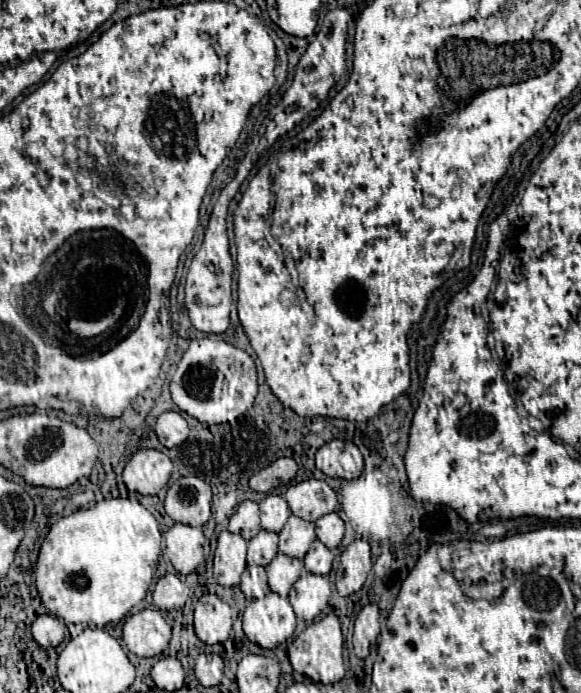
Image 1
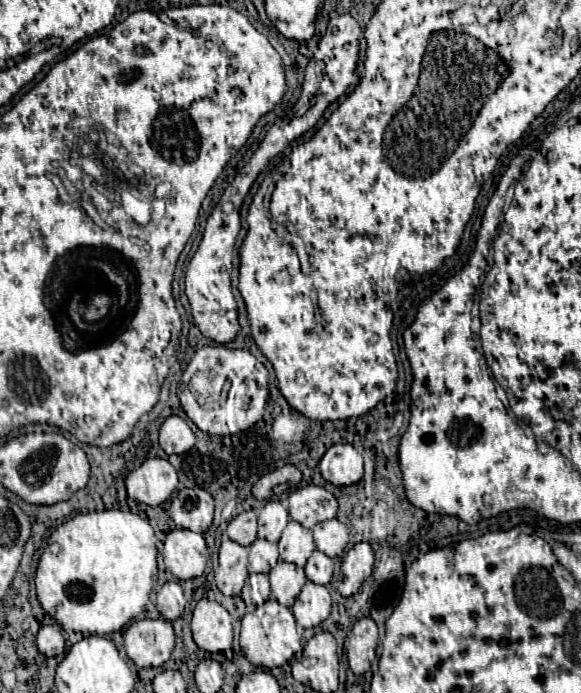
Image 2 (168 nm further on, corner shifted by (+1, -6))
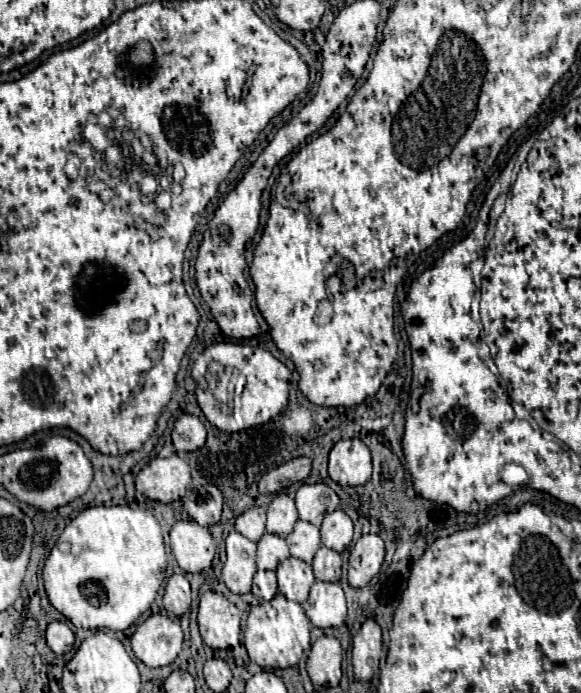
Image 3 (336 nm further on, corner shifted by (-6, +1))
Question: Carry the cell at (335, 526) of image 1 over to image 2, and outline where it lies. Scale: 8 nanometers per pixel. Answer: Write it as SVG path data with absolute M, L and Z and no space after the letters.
M329 519L329 521L317 523L313 527L313 533L315 533L315 545L321 553L325 553L327 557L341 557L349 541L349 531L345 523L337 519Z

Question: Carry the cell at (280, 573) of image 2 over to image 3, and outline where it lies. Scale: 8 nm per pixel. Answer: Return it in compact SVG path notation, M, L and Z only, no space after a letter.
M288 558L276 568L276 574L278 574L278 590L288 600L294 600L298 604L308 600L308 592L316 582L310 564L298 558Z

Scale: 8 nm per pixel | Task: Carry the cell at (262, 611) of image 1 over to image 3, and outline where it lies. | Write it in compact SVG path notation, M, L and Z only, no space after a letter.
M276 594L270 602L254 606L246 620L244 646L252 662L264 668L296 666L302 656L310 652L310 620L298 602L290 602Z

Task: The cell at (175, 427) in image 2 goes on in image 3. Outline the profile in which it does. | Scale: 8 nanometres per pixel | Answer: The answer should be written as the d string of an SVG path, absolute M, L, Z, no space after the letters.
M182 414L174 422L172 442L174 442L176 452L194 452L202 448L206 442L206 428L196 416Z

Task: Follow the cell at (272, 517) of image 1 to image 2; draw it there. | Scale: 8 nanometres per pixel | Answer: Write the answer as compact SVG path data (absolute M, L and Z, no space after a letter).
M267 501L259 513L259 537L277 543L287 523L289 523L287 507L279 501Z

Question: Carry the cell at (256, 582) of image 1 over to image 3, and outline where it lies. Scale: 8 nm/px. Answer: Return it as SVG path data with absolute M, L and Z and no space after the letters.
M259 570L252 583L252 594L258 599L270 601L278 594L276 572L272 570Z

